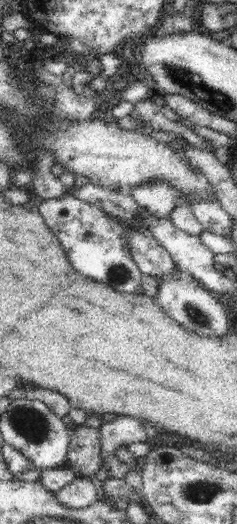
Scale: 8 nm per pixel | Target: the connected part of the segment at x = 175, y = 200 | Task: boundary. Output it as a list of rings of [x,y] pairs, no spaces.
[[[165,184],[139,185],[131,193],[137,204],[157,217],[169,218],[173,208],[179,206],[179,192]]]

